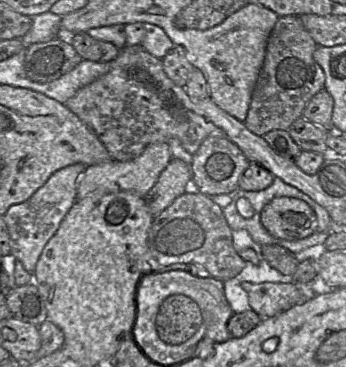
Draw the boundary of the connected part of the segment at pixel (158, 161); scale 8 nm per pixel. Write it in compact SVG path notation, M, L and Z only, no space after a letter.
M153 143L148 145L136 158L119 162L113 159L88 166L77 184L76 201L92 194L116 193L126 191L139 197L144 197L157 182L159 175L171 161L172 155L168 143Z

